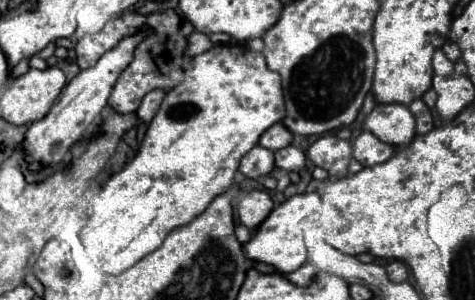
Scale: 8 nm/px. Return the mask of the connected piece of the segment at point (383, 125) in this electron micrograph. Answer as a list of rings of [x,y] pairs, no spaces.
[[[375,105],[365,117],[365,129],[377,135],[383,143],[401,147],[415,139],[415,119],[405,105]]]

